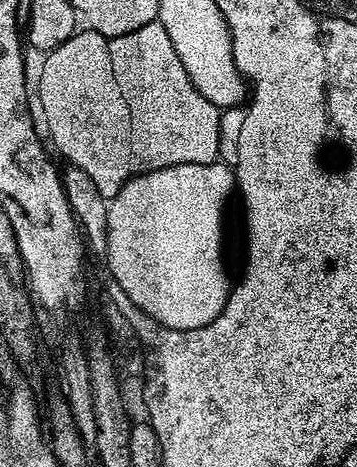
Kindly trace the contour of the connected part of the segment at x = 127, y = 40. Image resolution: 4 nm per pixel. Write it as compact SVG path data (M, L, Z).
M153 20L139 29L125 35L109 39L108 52L111 53L112 72L128 103L141 103L143 91L143 107L145 107L145 139L143 139L143 123L131 124L130 143L135 159L147 163L151 168L155 165L173 165L177 161L209 161L220 158L221 150L221 115L222 110L205 98L195 87L187 75L181 58L166 29L158 20Z

